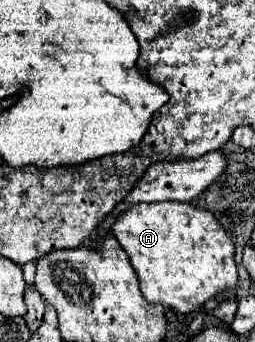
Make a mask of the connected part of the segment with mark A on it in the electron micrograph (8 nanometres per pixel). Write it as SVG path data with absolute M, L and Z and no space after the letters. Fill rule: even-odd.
M138 203L118 217L112 227L114 237L128 253L130 263L138 275L140 291L152 305L164 305L178 313L190 313L200 309L210 299L216 299L222 291L234 289L238 283L238 271L234 263L234 241L212 213L194 207L192 203Z

